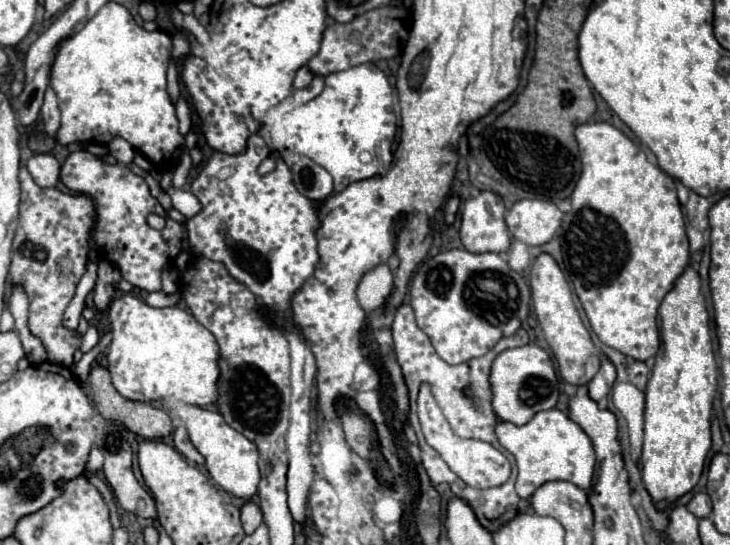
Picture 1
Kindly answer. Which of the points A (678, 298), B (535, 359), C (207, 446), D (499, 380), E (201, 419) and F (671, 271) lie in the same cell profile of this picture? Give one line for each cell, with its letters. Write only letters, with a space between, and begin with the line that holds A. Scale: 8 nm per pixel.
A
B D
C E
F

